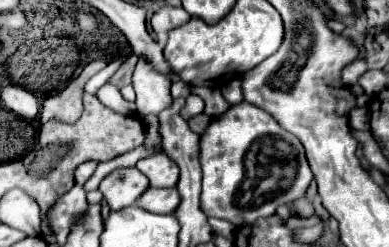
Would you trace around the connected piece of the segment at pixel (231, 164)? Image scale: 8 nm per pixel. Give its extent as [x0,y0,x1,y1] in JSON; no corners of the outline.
[201,102,313,226]

